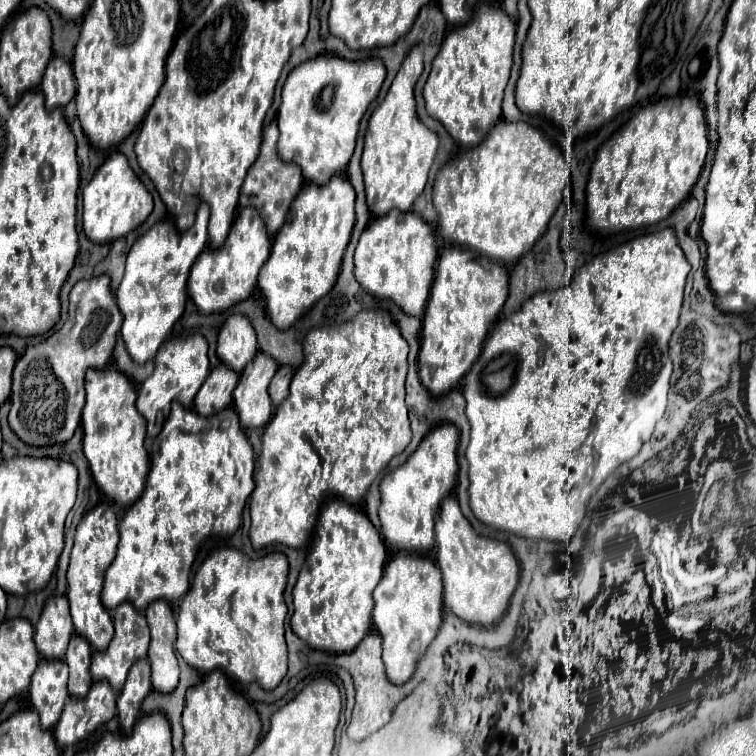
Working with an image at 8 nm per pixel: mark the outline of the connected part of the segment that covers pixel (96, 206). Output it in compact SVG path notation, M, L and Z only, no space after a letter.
M113 151L83 189L83 233L91 243L111 243L137 229L153 211L153 199L123 153Z

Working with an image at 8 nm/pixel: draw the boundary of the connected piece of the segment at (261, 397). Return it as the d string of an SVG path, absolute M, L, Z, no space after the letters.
M259 353L241 373L233 391L233 403L243 429L261 429L271 419L273 405L267 387L277 367L269 355Z

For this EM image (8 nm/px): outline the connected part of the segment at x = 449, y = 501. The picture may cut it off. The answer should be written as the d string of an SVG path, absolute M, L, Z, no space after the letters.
M445 497L441 501L441 521L443 525L435 525L435 539L437 565L443 575L445 609L471 625L495 625L507 611L509 599L519 581L519 563L511 547L503 541L477 535L461 513L455 497Z

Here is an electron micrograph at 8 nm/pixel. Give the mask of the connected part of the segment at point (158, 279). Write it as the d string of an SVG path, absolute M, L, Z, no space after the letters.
M201 205L195 223L179 233L171 219L155 223L143 237L139 237L127 255L125 277L117 289L117 305L125 315L121 335L125 347L135 363L145 363L155 357L159 345L169 335L175 321L181 317L187 303L189 269L207 247L209 207Z

